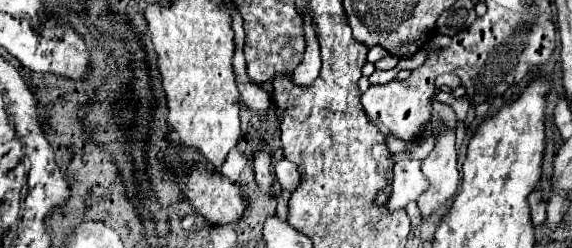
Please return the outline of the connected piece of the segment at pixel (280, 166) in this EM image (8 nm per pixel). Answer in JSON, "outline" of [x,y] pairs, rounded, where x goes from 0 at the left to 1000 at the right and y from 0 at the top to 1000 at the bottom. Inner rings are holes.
{"outline":[[[491,641],[481,657],[481,722],[488,730],[488,746],[502,770],[516,770],[526,738],[526,706],[519,690],[519,665],[502,649],[502,641]]]}

